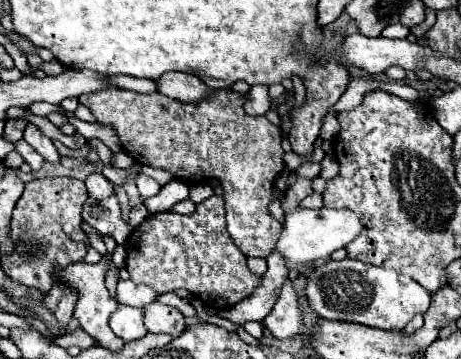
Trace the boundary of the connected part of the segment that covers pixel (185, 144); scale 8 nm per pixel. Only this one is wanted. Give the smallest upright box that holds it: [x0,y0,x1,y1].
[79,87,285,257]

